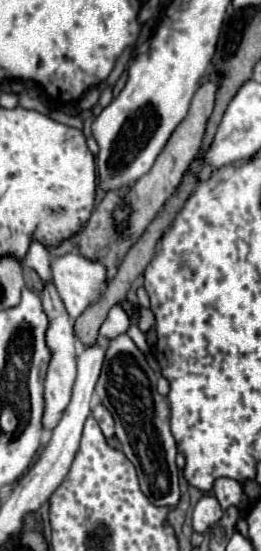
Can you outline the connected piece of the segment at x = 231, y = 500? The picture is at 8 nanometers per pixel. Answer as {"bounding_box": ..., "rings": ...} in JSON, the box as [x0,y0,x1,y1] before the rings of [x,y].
{"bounding_box":[214,478,244,510],"rings":[[[218,478],[214,482],[214,496],[218,498],[220,506],[226,510],[228,506],[238,506],[242,500],[244,488],[240,482],[230,480],[230,478]]]}

